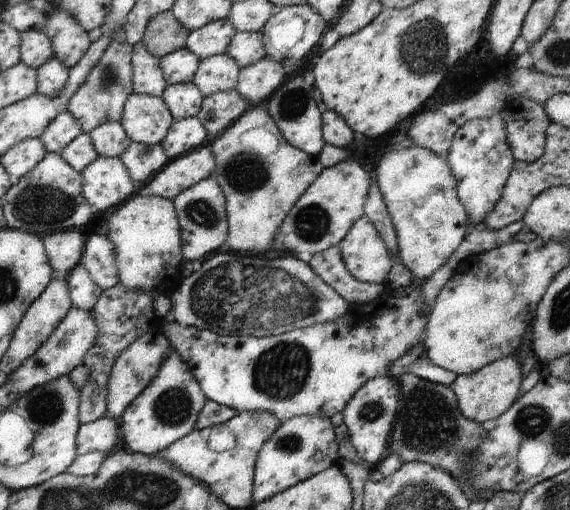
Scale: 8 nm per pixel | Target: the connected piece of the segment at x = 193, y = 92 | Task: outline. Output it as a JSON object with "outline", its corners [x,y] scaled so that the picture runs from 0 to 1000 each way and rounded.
{"outline":[[[307,163],[291,167],[282,192],[305,235],[321,235],[328,229],[346,229],[358,188],[342,163]]]}

